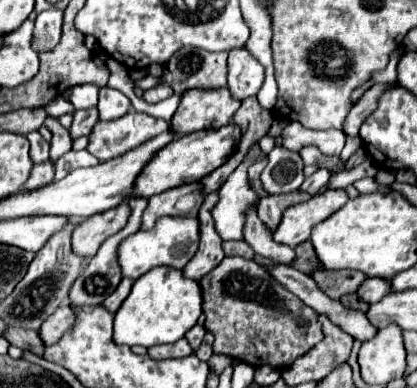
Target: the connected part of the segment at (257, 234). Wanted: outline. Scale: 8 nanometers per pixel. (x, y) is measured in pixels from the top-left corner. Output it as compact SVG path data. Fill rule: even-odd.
M251 210L247 214L247 222L245 222L245 240L249 242L249 246L263 258L281 262L281 264L289 264L295 256L295 250L289 248L287 244L277 244L273 240L273 230L265 228L265 224L261 224L259 216L255 210Z

